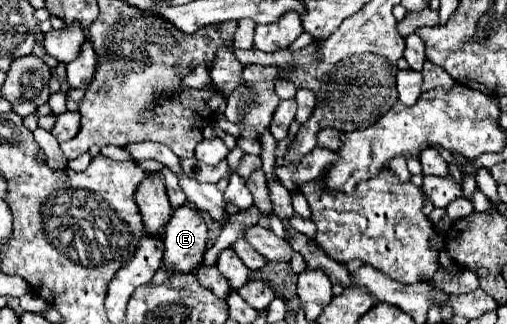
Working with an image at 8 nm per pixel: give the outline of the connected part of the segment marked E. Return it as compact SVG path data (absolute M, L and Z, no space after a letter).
M184 203L182 207L178 207L174 211L172 219L164 227L164 259L162 259L162 265L166 269L170 269L172 275L194 273L194 269L198 269L202 263L202 257L206 251L206 241L208 241L208 233L206 233L204 219L194 211L192 203Z

